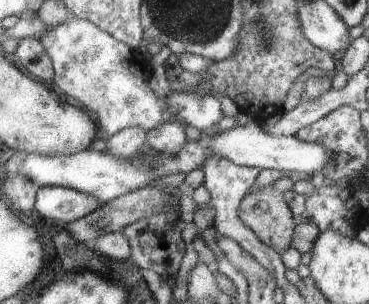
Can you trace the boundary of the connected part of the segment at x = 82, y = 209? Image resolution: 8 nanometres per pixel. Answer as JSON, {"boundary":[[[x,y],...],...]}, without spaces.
{"boundary":[[[48,186],[37,193],[36,210],[49,223],[72,223],[95,212],[102,204],[75,189]]]}

